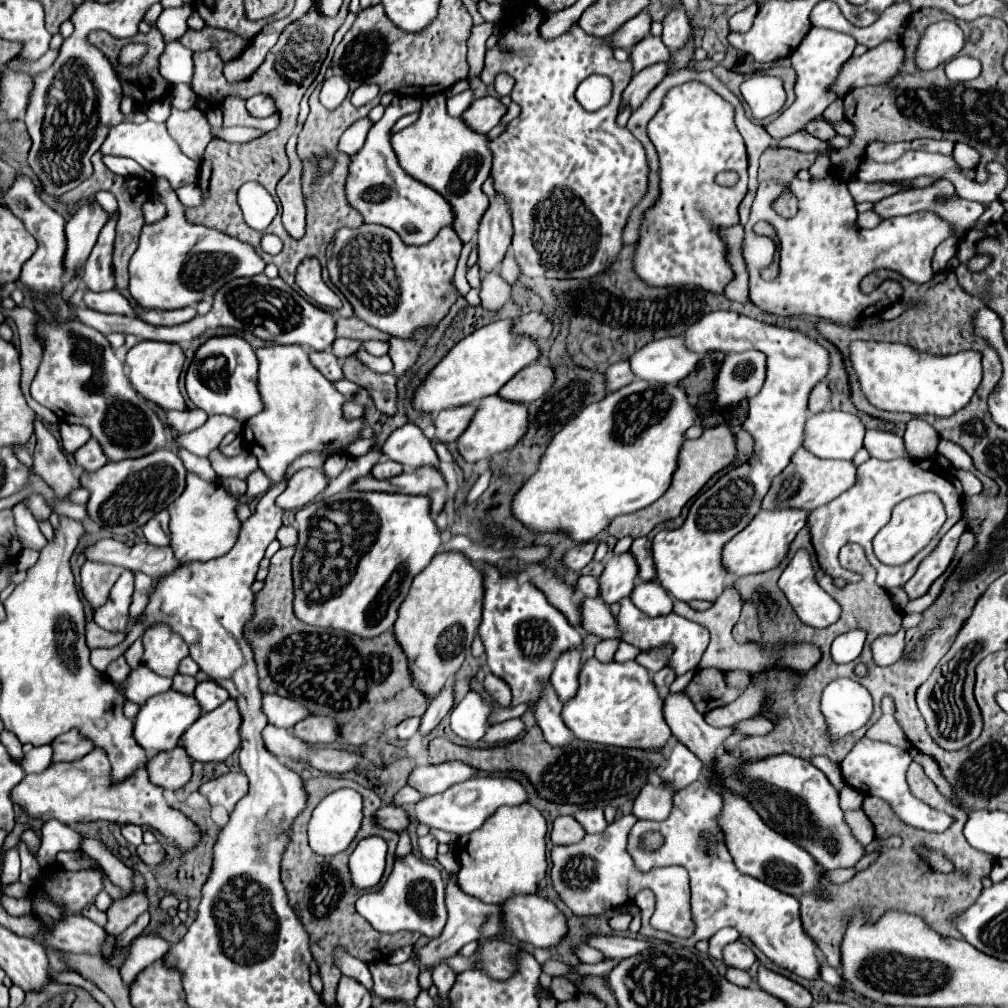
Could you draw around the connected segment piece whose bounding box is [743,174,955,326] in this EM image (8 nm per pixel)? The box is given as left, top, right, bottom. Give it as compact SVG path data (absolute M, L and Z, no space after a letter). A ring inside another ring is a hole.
M829 174L825 180L809 182L795 178L791 190L799 198L797 216L783 220L781 216L773 214L771 202L781 192L781 186L759 184L749 222L743 226L743 260L749 270L749 298L757 308L775 316L813 316L847 326L855 320L881 314L903 294L899 294L899 290L891 290L887 294L885 282L871 294L864 294L860 290L861 280L873 270L889 268L917 284L929 282L933 278L931 258L935 248L945 238L955 236L949 224L945 224L935 212L929 210L883 220L883 224L877 228L867 230L867 236L861 236L865 234L865 228L857 226L857 210L853 196L847 190L847 182L833 174ZM759 220L765 220L775 228L781 246L779 274L769 282L757 274L757 262L753 262L753 258L749 260L747 256L747 238L755 238L753 224Z

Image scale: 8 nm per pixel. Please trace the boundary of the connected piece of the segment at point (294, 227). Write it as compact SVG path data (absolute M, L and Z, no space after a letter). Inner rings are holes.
M291 136L285 146L285 152L289 158L289 170L277 184L277 196L281 200L281 216L283 216L285 230L293 238L301 238L305 234L305 204L299 188L301 166L295 154L295 144L297 144L297 136Z

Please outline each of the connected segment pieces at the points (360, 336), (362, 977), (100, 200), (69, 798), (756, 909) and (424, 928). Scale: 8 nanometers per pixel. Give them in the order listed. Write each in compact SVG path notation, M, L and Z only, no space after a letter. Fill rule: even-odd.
M357 316L351 318L339 318L337 320L337 334L345 336L345 338L357 338L357 340L389 340L391 334L385 334L369 324L365 324L363 320L359 320Z
M341 954L341 956L337 958L337 964L339 964L339 968L341 968L341 974L359 980L365 988L369 991L372 990L373 976L371 976L371 972L369 972L369 968L367 968L365 962L361 962L361 960L357 960L357 958L349 956L349 954Z
M97 192L95 202L101 206L101 210L107 214L107 220L111 220L117 212L117 200L111 192Z
M95 748L79 760L73 762L55 762L41 774L27 774L11 792L13 802L21 806L21 810L37 820L57 818L63 824L71 826L77 822L93 822L93 820L109 820L119 824L139 824L151 826L159 830L163 836L175 840L183 852L193 850L199 840L195 834L193 822L167 806L163 798L163 788L153 784L147 774L147 764L141 764L135 774L121 782L113 782L111 778L111 762L103 748Z
M697 780L675 794L673 810L667 820L635 822L627 840L627 852L631 854L635 868L639 872L649 872L653 866L673 866L673 864L683 866L689 872L691 880L691 912L697 924L697 930L691 938L677 938L667 932L653 930L649 926L649 918L655 910L655 900L653 892L649 888L643 888L639 894L635 894L635 904L639 906L643 916L643 926L639 932L645 938L657 938L671 944L681 944L685 948L693 948L699 940L709 940L713 932L731 926L737 932L741 932L743 938L751 938L753 944L779 966L809 980L817 978L821 960L815 942L805 934L801 926L799 900L793 900L793 896L785 896L775 888L769 888L769 884L761 884L761 880L753 880L751 876L745 876L737 870L733 856L727 850L725 838L721 834L723 832L719 824L721 814L723 814L721 796ZM647 830L655 830L665 838L661 850L657 850L655 854L649 854L639 846L639 836Z
M415 854L395 858L393 872L389 874L383 890L359 898L357 912L379 932L395 934L399 930L417 930L429 938L435 938L441 934L447 922L445 882L441 878L441 872Z

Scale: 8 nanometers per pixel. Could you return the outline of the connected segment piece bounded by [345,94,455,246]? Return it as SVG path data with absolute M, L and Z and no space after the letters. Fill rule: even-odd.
M399 94L393 98L393 102L387 106L383 118L371 128L365 146L351 156L349 166L349 178L347 178L347 200L363 214L365 222L371 224L383 224L391 230L395 230L405 244L421 246L431 242L437 232L443 226L451 226L455 222L455 212L451 204L437 194L427 184L417 182L413 176L409 176L397 162L397 154L391 146L391 126L405 114L419 112L421 110L421 98Z

